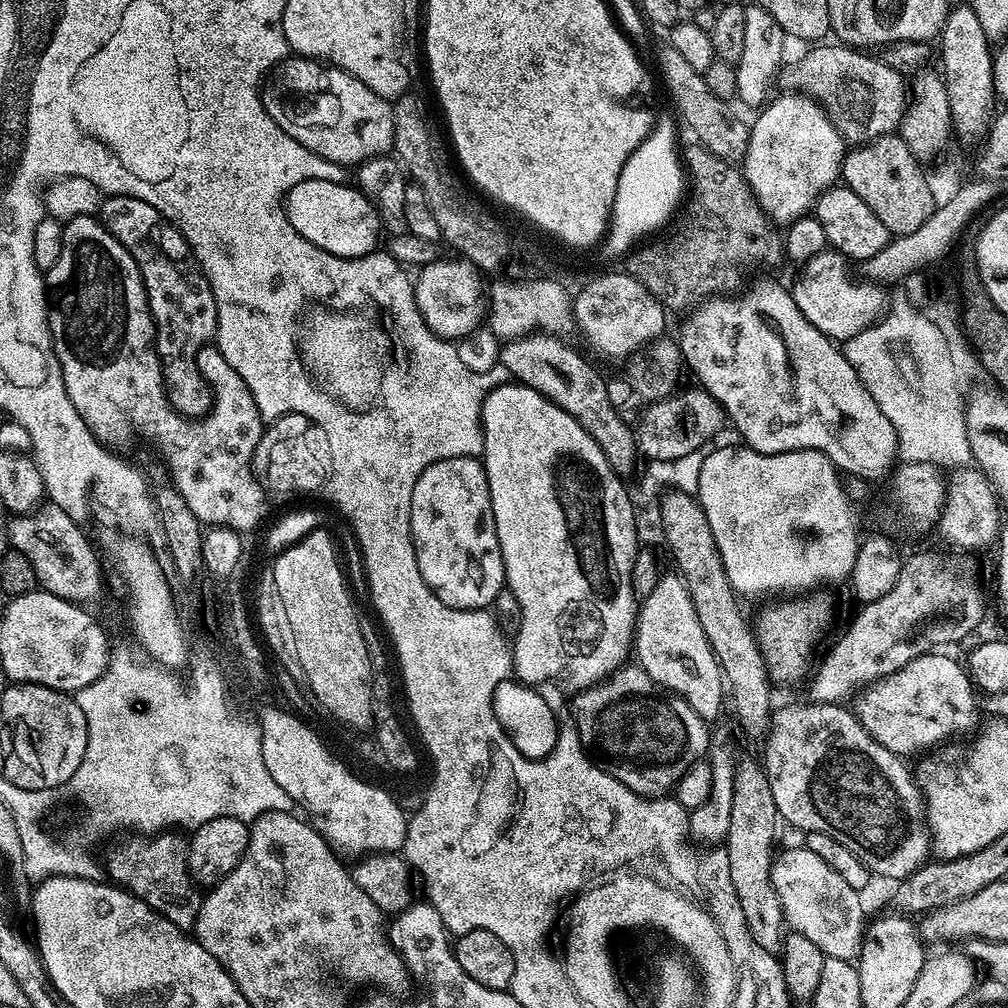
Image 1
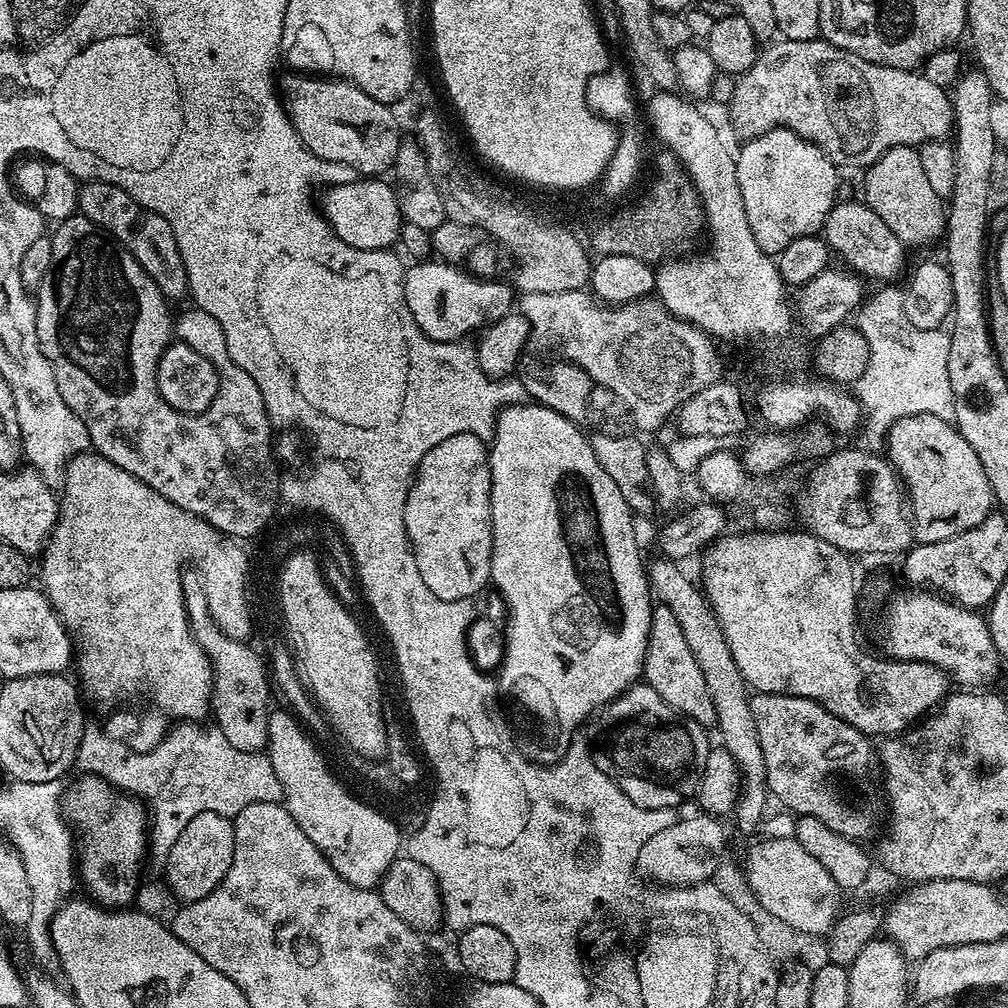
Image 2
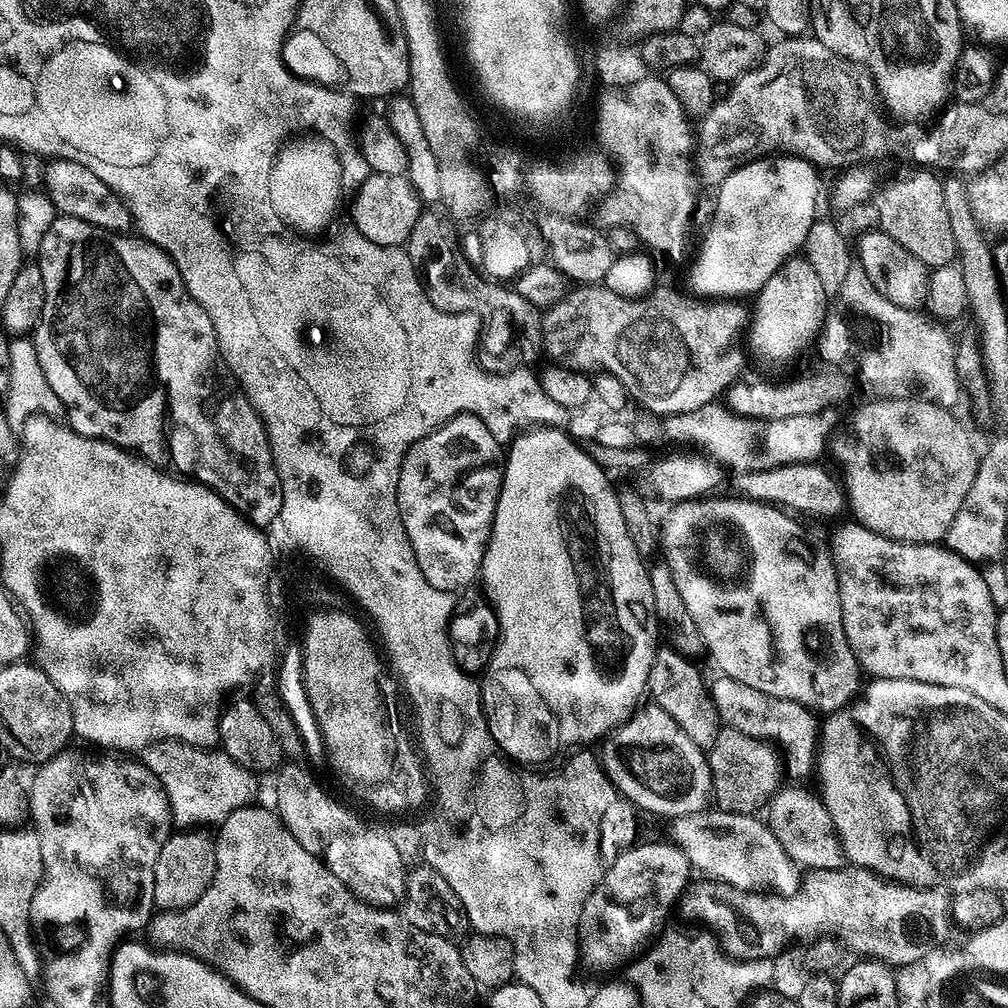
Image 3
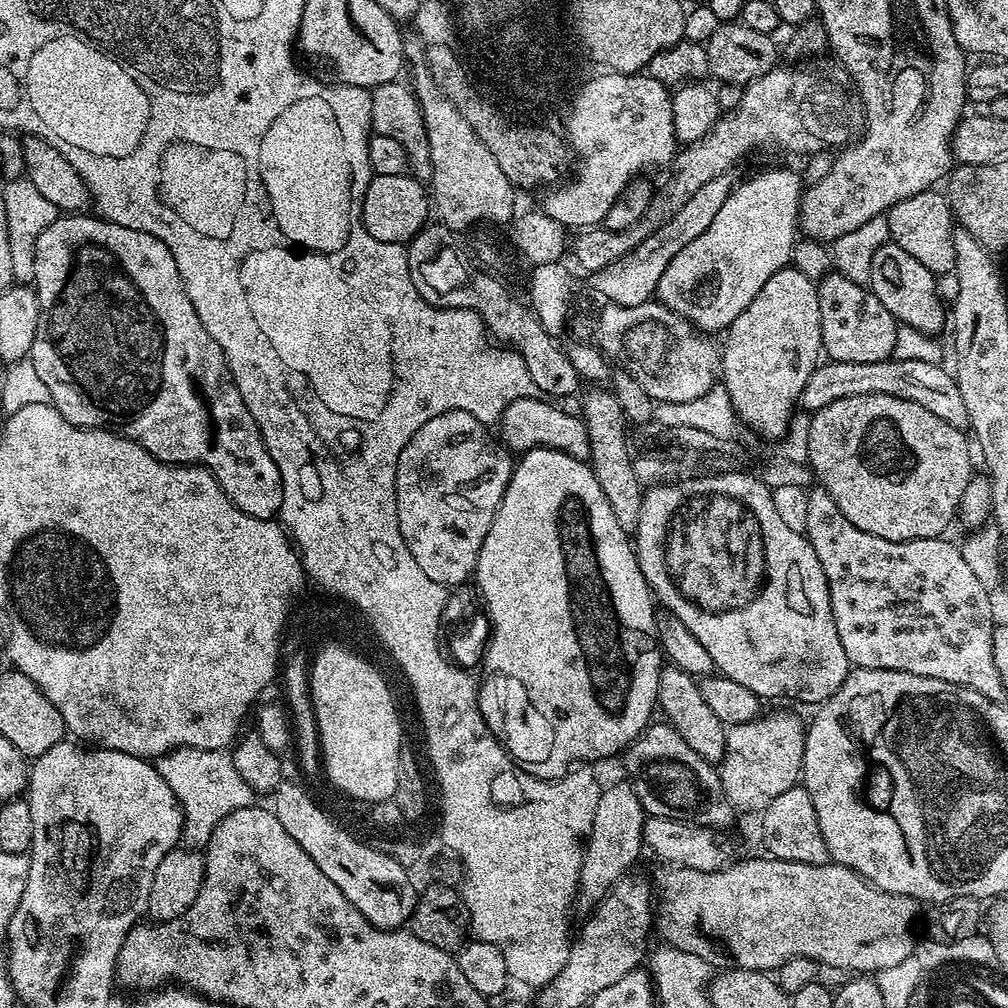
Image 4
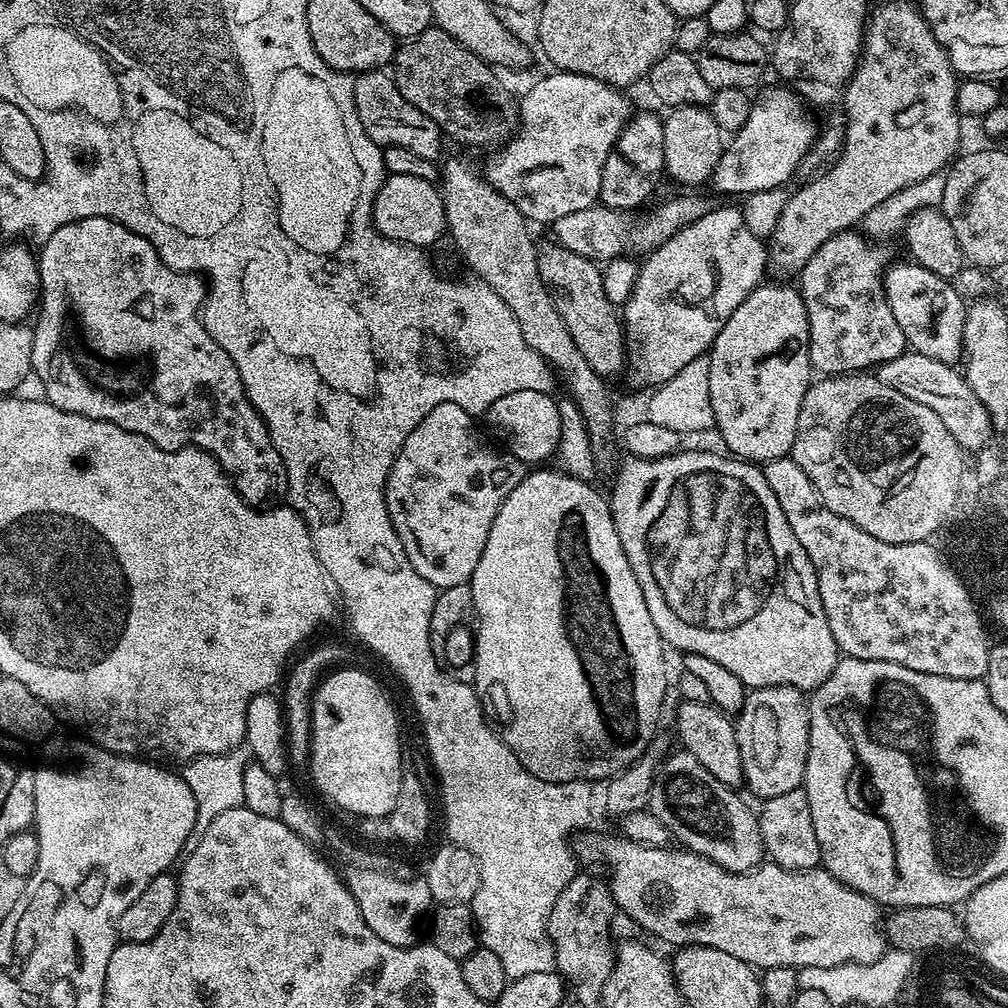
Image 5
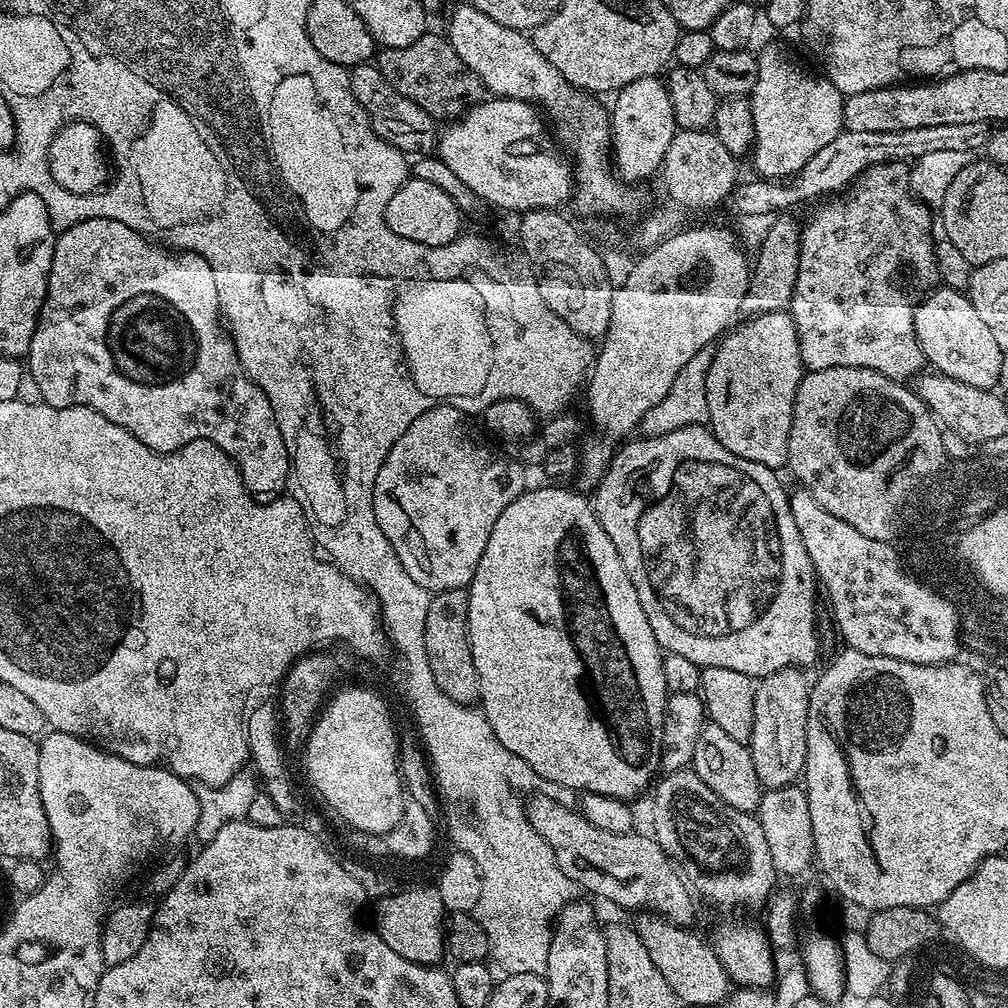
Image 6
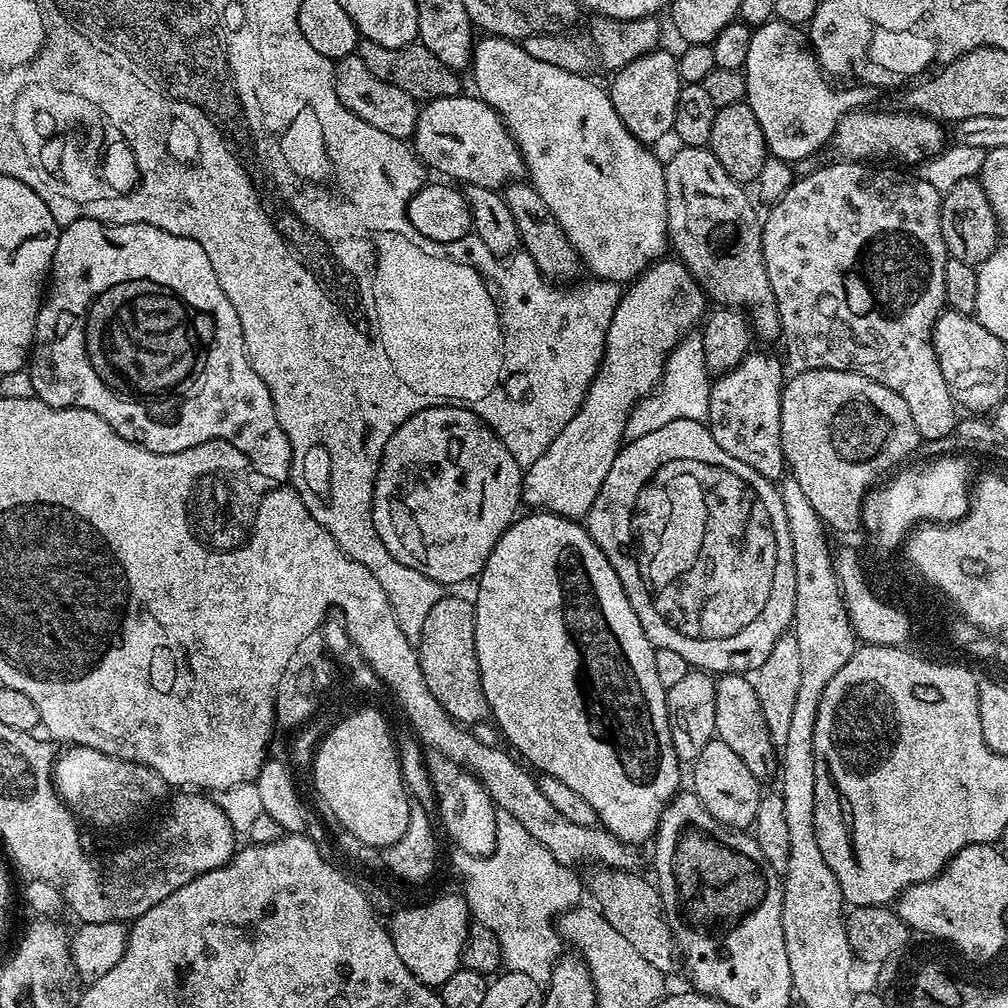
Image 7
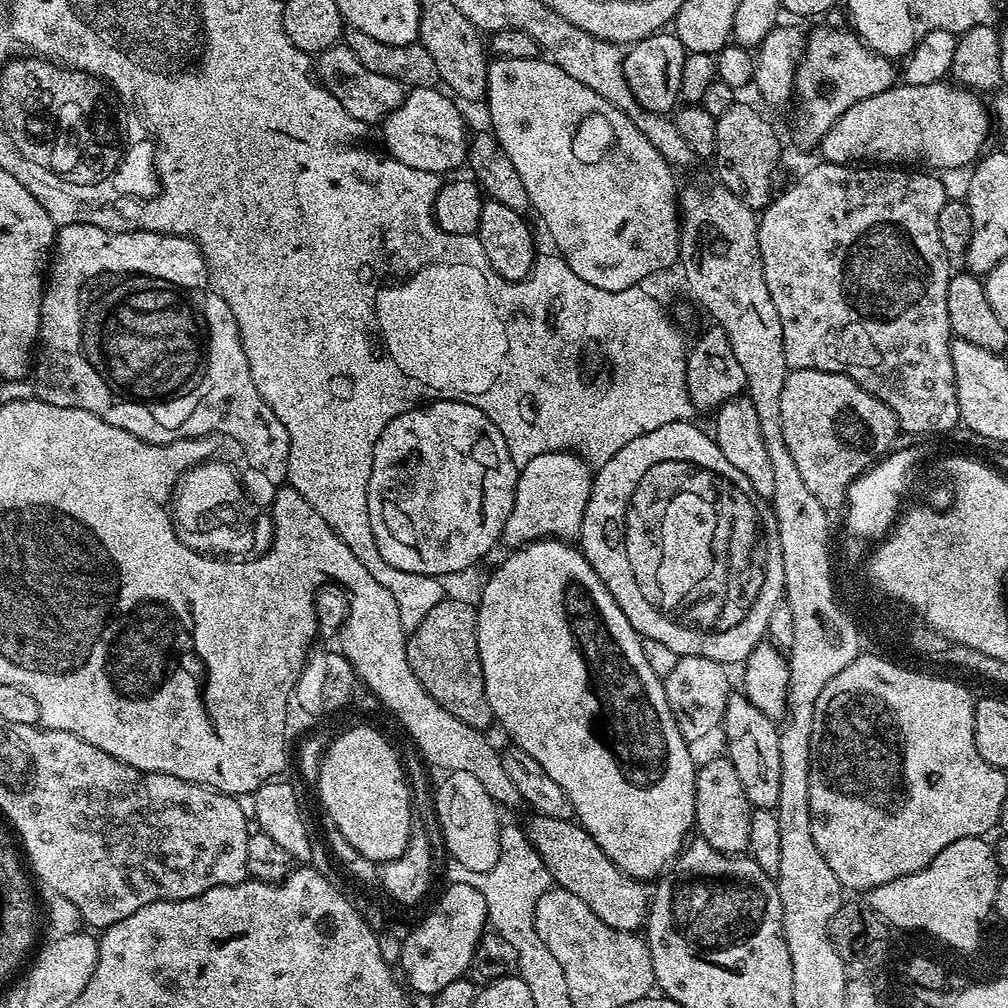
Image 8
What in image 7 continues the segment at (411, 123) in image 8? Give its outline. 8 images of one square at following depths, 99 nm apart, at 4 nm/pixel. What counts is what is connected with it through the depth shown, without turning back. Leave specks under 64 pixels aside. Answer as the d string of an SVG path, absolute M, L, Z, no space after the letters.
M472 94L427 101L420 109L410 144L433 173L441 172L444 175L441 177L460 180L456 182L464 184L499 189L521 179L526 172L520 148L508 133L503 118L485 100Z

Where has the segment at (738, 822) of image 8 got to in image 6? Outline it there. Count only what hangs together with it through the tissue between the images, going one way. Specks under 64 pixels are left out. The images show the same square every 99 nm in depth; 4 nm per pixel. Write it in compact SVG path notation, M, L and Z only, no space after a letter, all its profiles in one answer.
M705 723L697 736L690 768L706 786L710 786L710 790L714 790L714 794L718 794L718 798L722 798L722 802L734 806L734 810L755 813L759 809L762 785L754 770L752 752L745 741L730 738L722 726Z

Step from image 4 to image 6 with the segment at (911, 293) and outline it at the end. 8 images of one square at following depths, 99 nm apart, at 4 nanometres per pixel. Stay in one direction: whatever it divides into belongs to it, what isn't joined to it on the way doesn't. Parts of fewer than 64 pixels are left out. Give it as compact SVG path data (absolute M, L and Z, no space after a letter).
M937 287L917 303L914 330L925 361L943 376L966 382L966 386L995 389L1004 372L1001 342L990 327L981 321L967 295L954 288Z

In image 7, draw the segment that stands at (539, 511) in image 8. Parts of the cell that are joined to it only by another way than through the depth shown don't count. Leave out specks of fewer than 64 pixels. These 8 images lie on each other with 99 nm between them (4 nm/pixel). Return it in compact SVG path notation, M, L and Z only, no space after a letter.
M661 258L637 276L623 289L618 306L614 310L614 318L610 318L610 326L606 330L604 356L600 359L600 369L588 387L582 406L566 422L562 434L546 446L546 454L538 458L523 473L524 490L522 500L529 509L556 512L559 516L569 516L571 520L583 521L594 506L594 498L602 490L602 482L606 482L606 474L610 474L610 466L614 466L614 458L625 443L624 427L628 415L632 413L638 401L651 396L660 384L664 373L664 364L668 355L675 350L676 344L683 336L689 335L692 328L701 323L706 316L706 297L704 289L690 274L687 266L678 258Z

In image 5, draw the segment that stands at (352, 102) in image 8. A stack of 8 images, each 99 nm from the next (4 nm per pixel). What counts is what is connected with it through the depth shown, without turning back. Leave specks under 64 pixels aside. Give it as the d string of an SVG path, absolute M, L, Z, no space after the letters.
M387 71L362 72L353 79L354 106L358 110L358 118L366 130L366 134L375 144L402 146L402 150L410 150L427 160L439 161L440 127L417 107L403 98L395 85L393 77Z

